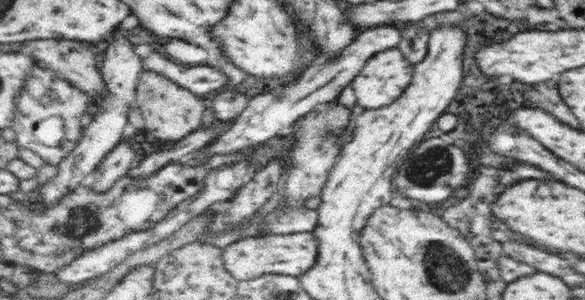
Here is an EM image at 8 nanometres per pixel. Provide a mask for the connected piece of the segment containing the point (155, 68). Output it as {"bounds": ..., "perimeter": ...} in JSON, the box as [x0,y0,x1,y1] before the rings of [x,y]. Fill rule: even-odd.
{"bounds":[143,52,227,96],"perimeter":[[[151,52],[147,58],[143,58],[143,68],[149,72],[157,72],[163,74],[165,78],[169,78],[175,85],[179,84],[181,88],[191,90],[193,94],[201,96],[201,94],[209,94],[213,90],[219,90],[221,86],[227,84],[227,76],[217,72],[215,68],[209,66],[181,66],[175,64],[171,60],[167,60],[165,56]]]}

